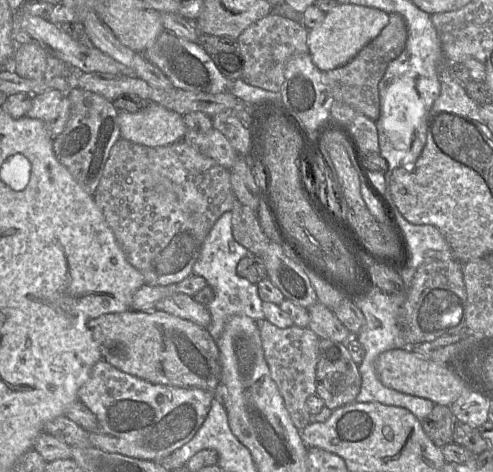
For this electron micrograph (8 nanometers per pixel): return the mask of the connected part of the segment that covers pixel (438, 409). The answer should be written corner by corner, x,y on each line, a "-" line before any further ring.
436,404
421,424
427,436
438,447
452,442
455,417
450,406

